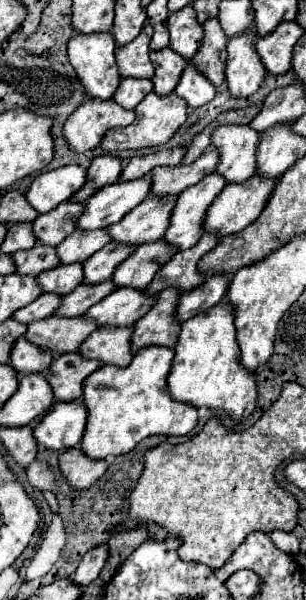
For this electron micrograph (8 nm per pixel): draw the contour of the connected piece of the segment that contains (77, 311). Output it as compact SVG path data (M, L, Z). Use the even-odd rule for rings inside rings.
M104 281L104 283L98 283L98 285L80 285L72 293L62 297L62 303L60 303L60 307L54 315L56 317L80 317L94 303L98 303L100 299L104 299L112 291L114 291L112 281Z

